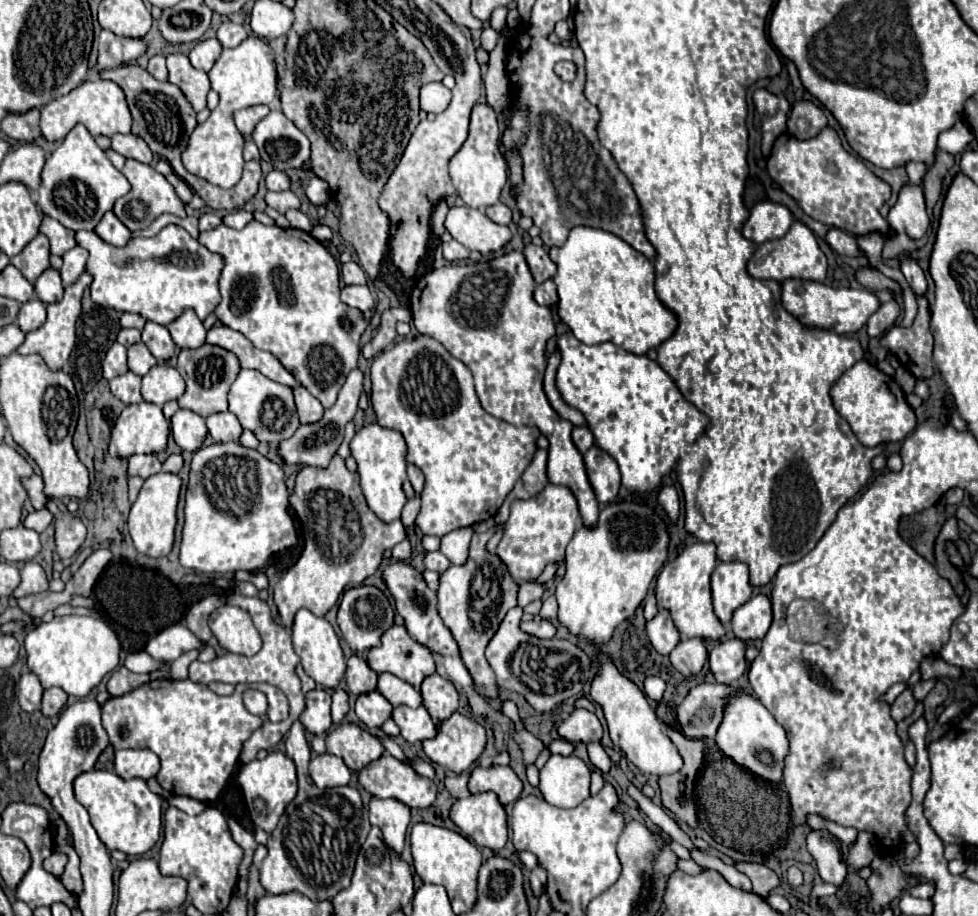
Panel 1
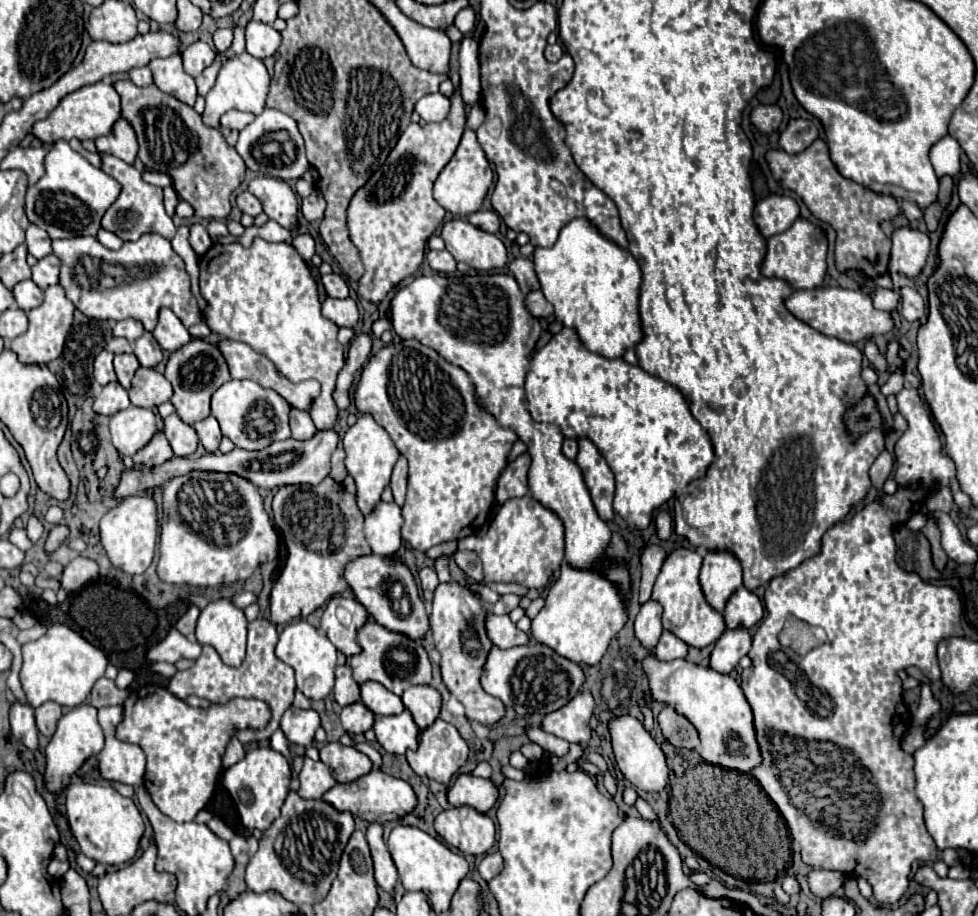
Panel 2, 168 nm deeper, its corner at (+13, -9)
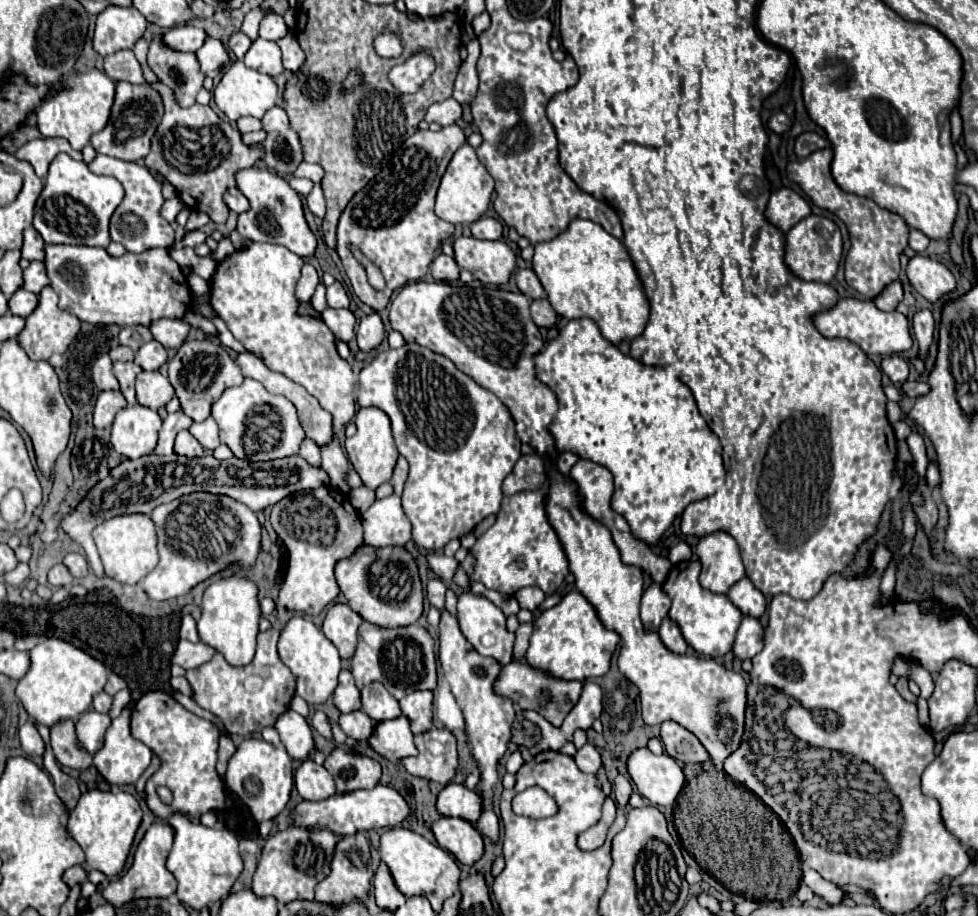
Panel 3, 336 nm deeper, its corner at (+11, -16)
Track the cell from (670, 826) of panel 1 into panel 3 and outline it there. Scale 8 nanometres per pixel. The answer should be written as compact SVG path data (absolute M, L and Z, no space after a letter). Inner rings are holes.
M586 744L584 748L580 748L580 750L576 752L574 760L576 760L576 764L578 764L578 768L580 768L582 772L596 774L596 772L602 768L602 758L600 758L598 750L596 750L594 746L590 746L590 744Z

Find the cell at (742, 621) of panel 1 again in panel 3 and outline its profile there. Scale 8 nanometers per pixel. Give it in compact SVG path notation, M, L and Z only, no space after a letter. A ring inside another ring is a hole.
M748 578L738 580L730 590L728 590L728 598L732 600L732 604L736 604L736 608L740 608L740 612L744 616L752 616L752 618L760 618L766 612L766 598L762 596L760 590L756 590L752 586L752 582Z

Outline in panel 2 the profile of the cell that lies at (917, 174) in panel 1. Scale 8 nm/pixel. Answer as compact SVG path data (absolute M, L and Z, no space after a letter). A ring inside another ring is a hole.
M902 201L902 211L908 217L908 221L918 221L922 217L922 209L918 209L918 205L914 205L912 201Z

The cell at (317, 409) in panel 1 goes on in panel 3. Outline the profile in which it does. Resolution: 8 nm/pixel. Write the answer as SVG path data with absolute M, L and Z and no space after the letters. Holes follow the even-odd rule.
M304 438L300 444L300 456L304 460L308 460L308 464L312 464L312 466L320 466L320 448L318 448L318 444L312 444L312 440L308 440L308 438Z

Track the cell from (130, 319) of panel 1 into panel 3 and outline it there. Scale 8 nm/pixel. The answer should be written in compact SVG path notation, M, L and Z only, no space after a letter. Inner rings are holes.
M134 324L134 326L124 326L120 330L120 344L130 346L132 350L138 350L142 344L146 344L150 340L152 340L152 332L148 326Z

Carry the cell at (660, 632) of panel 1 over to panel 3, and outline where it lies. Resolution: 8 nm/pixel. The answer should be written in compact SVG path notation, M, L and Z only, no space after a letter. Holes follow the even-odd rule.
M652 584L642 596L642 624L646 632L658 630L662 620L668 616L670 598L662 592L660 584Z

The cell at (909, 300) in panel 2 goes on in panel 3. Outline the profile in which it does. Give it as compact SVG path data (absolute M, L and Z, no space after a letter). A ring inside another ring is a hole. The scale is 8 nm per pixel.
M928 308L918 310L912 316L912 330L914 330L914 336L920 342L920 354L918 356L924 358L930 344L932 344L932 336L934 336L934 320L932 320L932 312Z

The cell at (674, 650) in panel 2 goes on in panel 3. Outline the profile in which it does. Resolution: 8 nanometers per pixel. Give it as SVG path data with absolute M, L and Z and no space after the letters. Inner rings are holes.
M666 618L666 620L662 622L662 626L658 628L658 634L660 634L660 640L664 642L664 646L666 646L670 652L674 652L674 654L684 654L684 652L686 652L688 644L686 644L686 640L682 638L682 632L680 632L680 628L676 626L676 622L672 622L670 618Z

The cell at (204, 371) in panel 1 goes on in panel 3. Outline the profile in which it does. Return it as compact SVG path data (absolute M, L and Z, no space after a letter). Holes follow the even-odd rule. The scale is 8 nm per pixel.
M186 340L176 356L168 362L170 384L176 390L182 412L190 416L194 422L204 422L210 416L210 406L222 396L222 392L230 386L238 386L244 376L238 364L230 358L230 354L216 340Z

